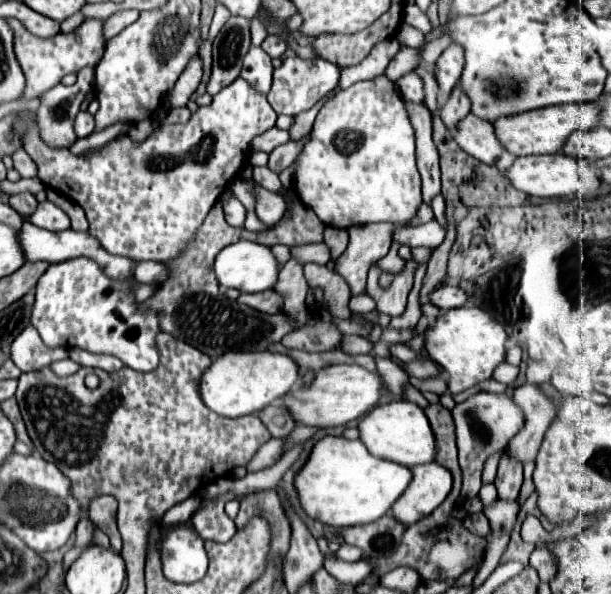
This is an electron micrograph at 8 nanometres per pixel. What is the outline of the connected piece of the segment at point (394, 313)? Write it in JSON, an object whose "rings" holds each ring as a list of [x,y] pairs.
{"rings":[[[411,264],[395,276],[393,286],[389,290],[379,290],[377,286],[377,278],[379,278],[381,270],[377,270],[377,266],[371,266],[369,270],[369,278],[367,278],[367,292],[375,298],[377,302],[377,310],[381,314],[387,314],[391,318],[403,316],[405,308],[407,308],[407,296],[413,288],[413,274],[411,274]]]}

